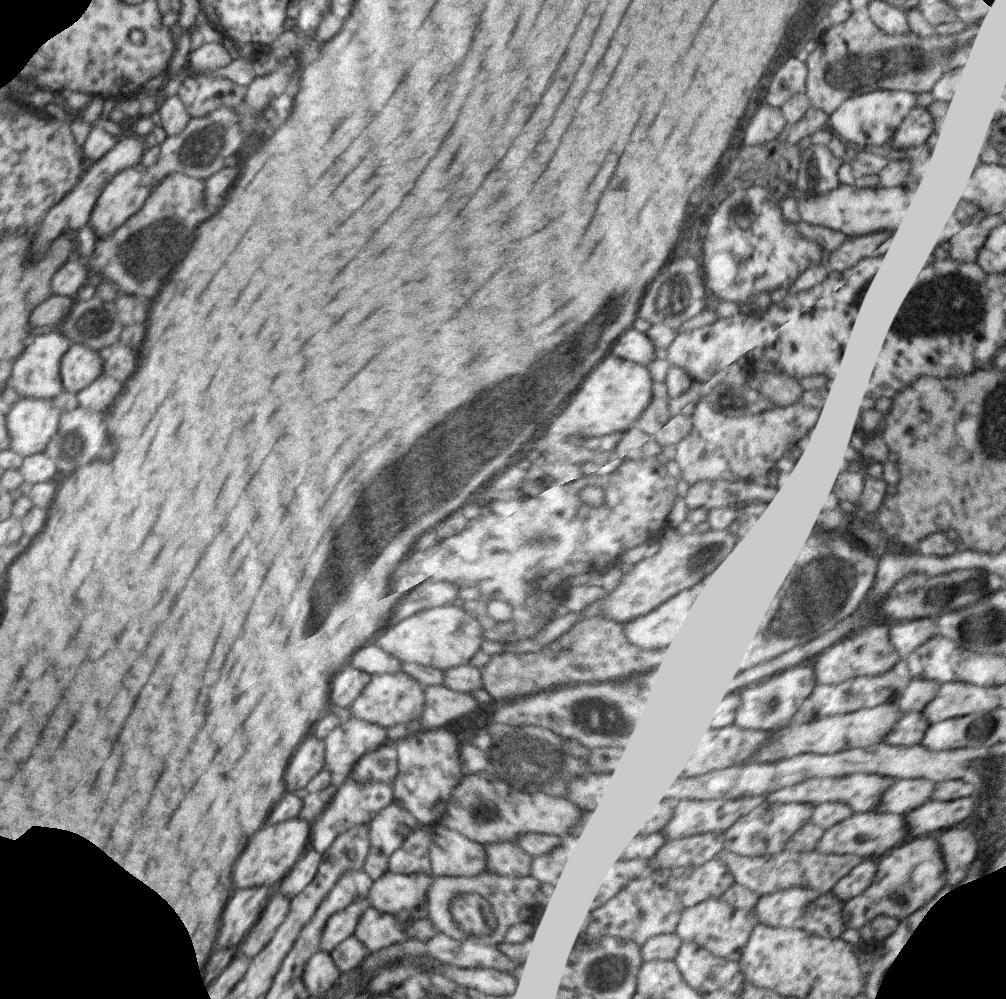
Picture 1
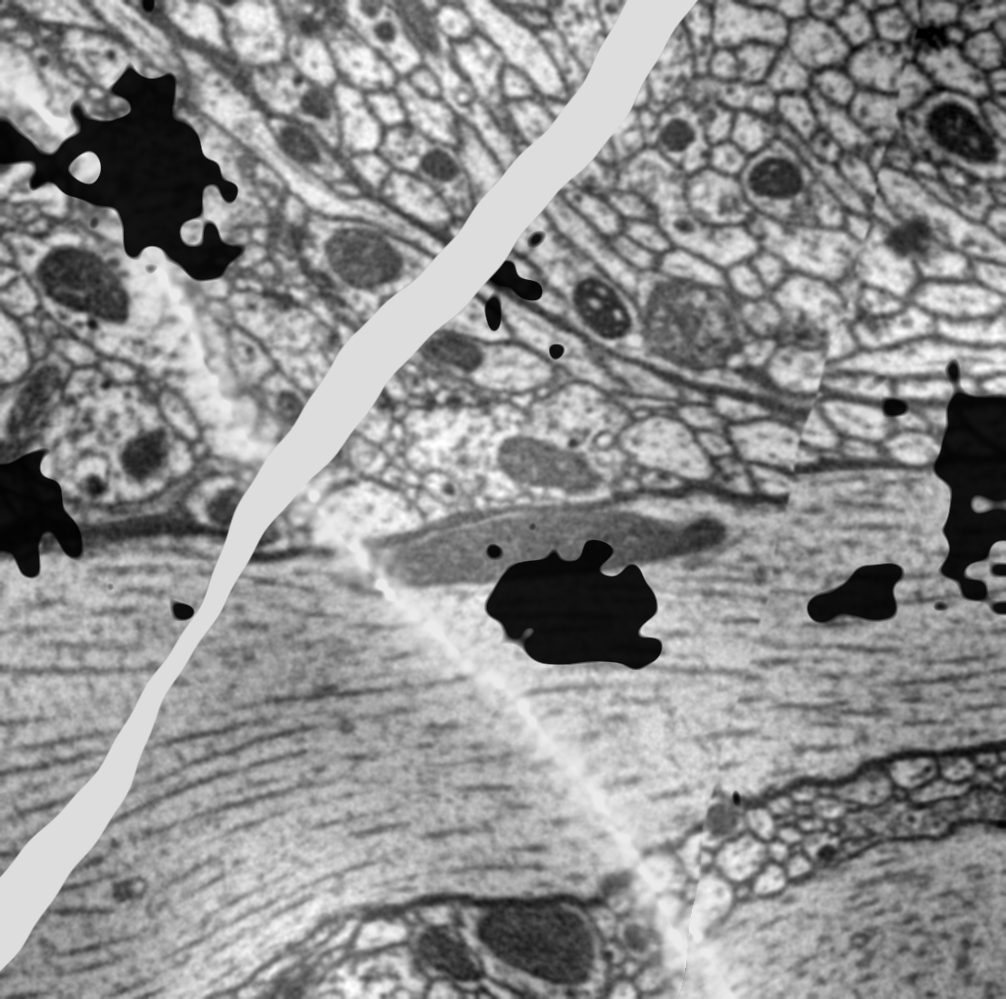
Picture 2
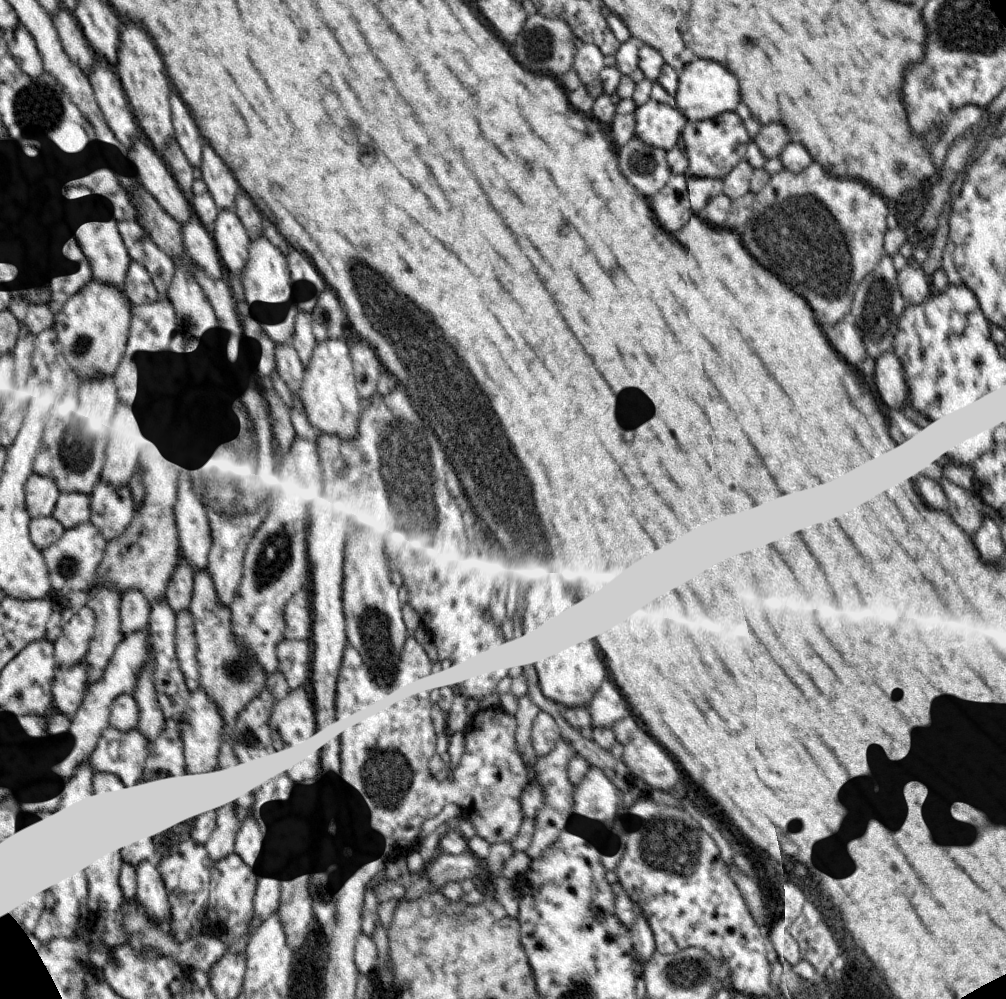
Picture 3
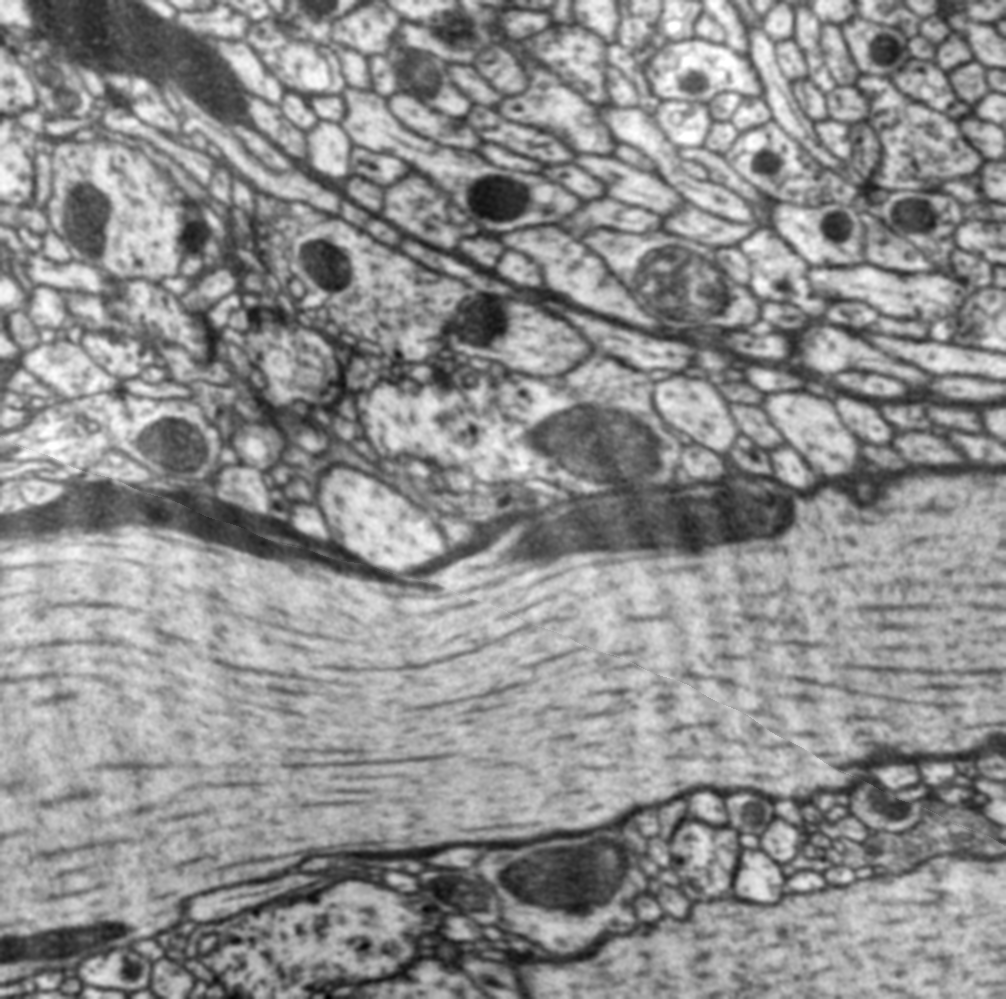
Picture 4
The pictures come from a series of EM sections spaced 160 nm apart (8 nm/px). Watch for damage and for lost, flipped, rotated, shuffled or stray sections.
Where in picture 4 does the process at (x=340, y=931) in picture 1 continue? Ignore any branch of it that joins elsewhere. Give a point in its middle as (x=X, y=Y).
(x=916, y=296)

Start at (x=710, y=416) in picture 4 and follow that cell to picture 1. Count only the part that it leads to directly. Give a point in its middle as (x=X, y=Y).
(x=437, y=637)

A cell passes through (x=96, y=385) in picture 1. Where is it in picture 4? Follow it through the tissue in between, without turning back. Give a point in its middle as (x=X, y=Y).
(x=710, y=809)

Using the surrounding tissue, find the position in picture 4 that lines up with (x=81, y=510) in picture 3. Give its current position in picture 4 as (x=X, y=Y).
(x=719, y=143)

